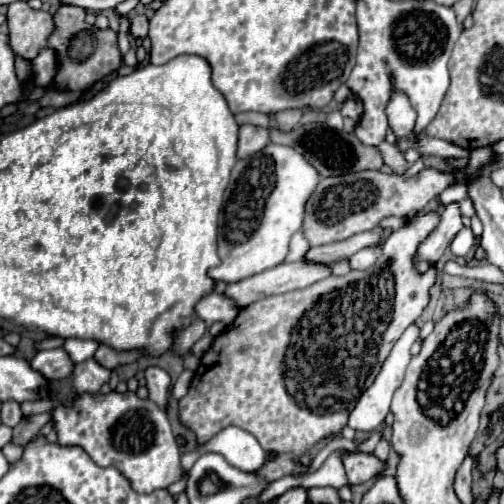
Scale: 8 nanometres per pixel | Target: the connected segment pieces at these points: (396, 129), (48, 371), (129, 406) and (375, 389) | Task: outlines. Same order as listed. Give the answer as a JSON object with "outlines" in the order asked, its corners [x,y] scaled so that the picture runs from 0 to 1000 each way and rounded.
{"outlines":[[[[778,183],[778,194],[770,198],[770,210],[762,218],[770,226],[770,250],[786,266],[790,278],[806,274],[813,282],[829,282],[829,266],[821,262],[825,242],[825,218],[813,210],[810,190],[798,183]]],[[[107,690],[107,694],[79,694],[63,710],[63,730],[83,738],[95,754],[131,754],[143,746],[147,718],[139,714],[135,698],[127,690]]],[[[218,778],[210,786],[159,782],[143,806],[115,806],[103,833],[111,837],[119,881],[163,885],[194,925],[234,929],[270,976],[333,968],[365,940],[357,925],[357,889],[329,817],[302,794],[278,794],[266,778]]],[[[817,643],[817,647],[810,647],[810,651],[802,655],[802,663],[794,667],[794,675],[782,683],[782,690],[778,690],[778,698],[770,702],[770,710],[762,714],[758,734],[754,734],[754,742],[746,746],[742,762],[710,790],[702,813],[698,813],[694,829],[690,829],[690,845],[694,845],[694,849],[718,853],[718,857],[734,857],[734,853],[746,853],[746,849],[754,849],[754,845],[762,841],[762,829],[766,829],[766,821],[774,817],[778,782],[782,782],[782,774],[794,766],[794,758],[798,758],[798,750],[802,750],[802,734],[806,734],[806,726],[810,726],[810,718],[813,718],[813,687],[829,675],[829,659],[833,659],[833,651],[829,651],[825,643]]]]}

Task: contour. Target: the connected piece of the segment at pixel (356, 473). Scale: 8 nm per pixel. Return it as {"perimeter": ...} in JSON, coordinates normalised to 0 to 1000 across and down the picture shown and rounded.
{"perimeter":[[[694,901],[683,909],[683,929],[690,944],[690,964],[706,964],[762,937],[766,917],[750,913],[742,901]]]}

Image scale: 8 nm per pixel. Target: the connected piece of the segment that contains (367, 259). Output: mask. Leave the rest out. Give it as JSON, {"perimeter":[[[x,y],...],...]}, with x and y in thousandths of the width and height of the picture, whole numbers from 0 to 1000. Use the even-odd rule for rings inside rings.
{"perimeter":[[[738,488],[738,492],[722,492],[714,500],[706,500],[690,520],[702,536],[730,536],[738,528],[746,528],[754,516],[754,488]]]}

